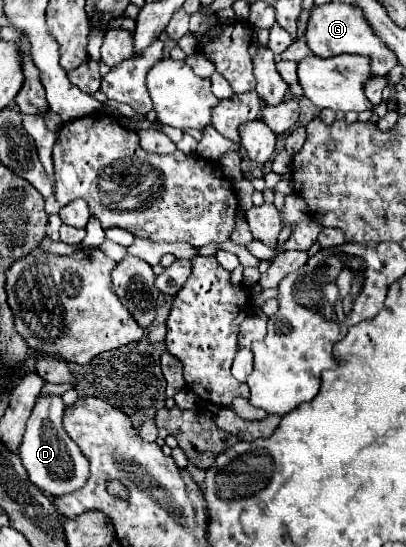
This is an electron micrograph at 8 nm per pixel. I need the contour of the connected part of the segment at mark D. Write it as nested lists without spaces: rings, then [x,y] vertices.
[[[40,397],[34,405],[34,411],[28,419],[26,433],[20,443],[20,459],[24,469],[28,471],[30,481],[46,495],[60,497],[66,493],[72,493],[86,485],[90,477],[90,465],[84,453],[80,453],[80,447],[68,437],[62,425],[64,419],[64,403],[60,397]]]

